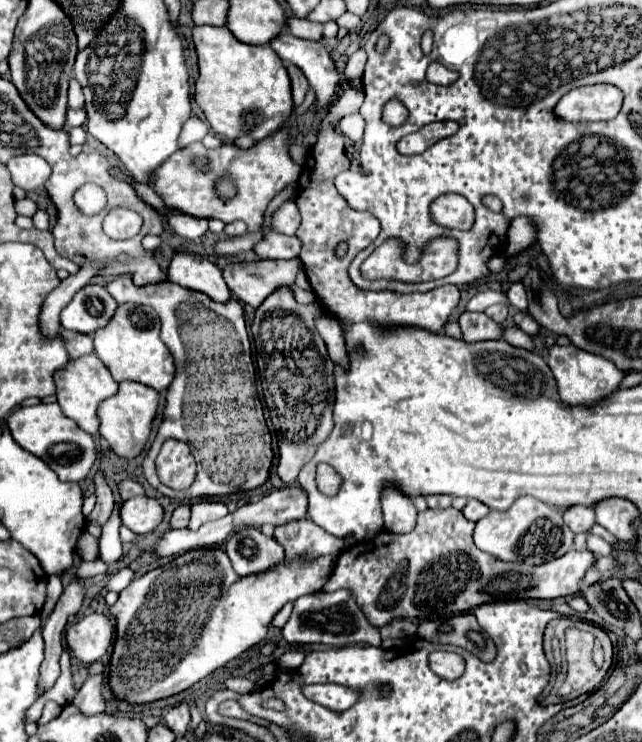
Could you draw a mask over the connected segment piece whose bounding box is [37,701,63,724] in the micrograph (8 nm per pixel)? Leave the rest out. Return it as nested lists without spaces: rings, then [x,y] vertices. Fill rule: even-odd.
[[[49,701],[45,704],[43,712],[38,724],[46,724],[60,715],[63,708],[53,701]]]

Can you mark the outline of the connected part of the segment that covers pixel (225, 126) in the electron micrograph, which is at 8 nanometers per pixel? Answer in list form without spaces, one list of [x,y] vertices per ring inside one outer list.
[[[196,25],[192,39],[200,71],[194,85],[194,99],[216,135],[226,141],[242,135],[266,139],[290,119],[294,107],[290,77],[270,45],[246,45],[236,41],[228,29],[212,25]]]

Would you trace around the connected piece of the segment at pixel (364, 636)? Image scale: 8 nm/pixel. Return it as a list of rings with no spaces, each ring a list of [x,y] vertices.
[[[336,591],[336,593],[310,593],[294,603],[294,611],[290,621],[282,627],[282,637],[290,645],[314,645],[324,643],[332,647],[344,647],[354,643],[366,643],[380,647],[380,633],[376,627],[368,625],[364,613],[360,613],[360,607],[352,601],[352,595],[348,591]]]

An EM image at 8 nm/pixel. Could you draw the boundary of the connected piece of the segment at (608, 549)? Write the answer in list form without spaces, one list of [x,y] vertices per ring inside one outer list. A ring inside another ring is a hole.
[[[588,535],[588,551],[596,553],[596,555],[610,555],[612,553],[612,545],[606,543],[602,537]]]

